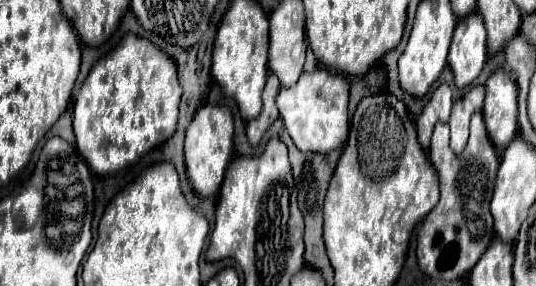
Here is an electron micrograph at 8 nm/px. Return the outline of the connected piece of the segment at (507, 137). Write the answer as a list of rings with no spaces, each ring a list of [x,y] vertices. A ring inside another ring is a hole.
[[[497,70],[487,80],[483,118],[491,142],[501,152],[517,134],[517,84],[507,70]]]

